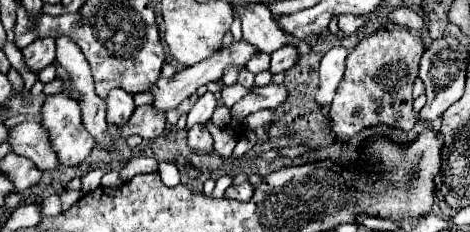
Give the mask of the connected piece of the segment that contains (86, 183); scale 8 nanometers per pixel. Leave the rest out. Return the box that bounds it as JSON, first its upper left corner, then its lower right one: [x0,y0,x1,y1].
[81,165,109,193]

